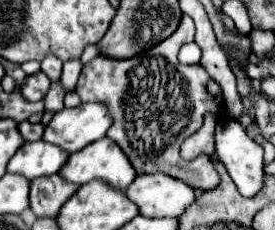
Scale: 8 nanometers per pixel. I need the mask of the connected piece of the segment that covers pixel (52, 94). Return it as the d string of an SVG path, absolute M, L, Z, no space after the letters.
M57 82L57 84L53 84L51 86L51 90L49 90L49 96L45 98L45 110L47 112L61 112L65 106L63 106L63 88L61 88L61 84Z

